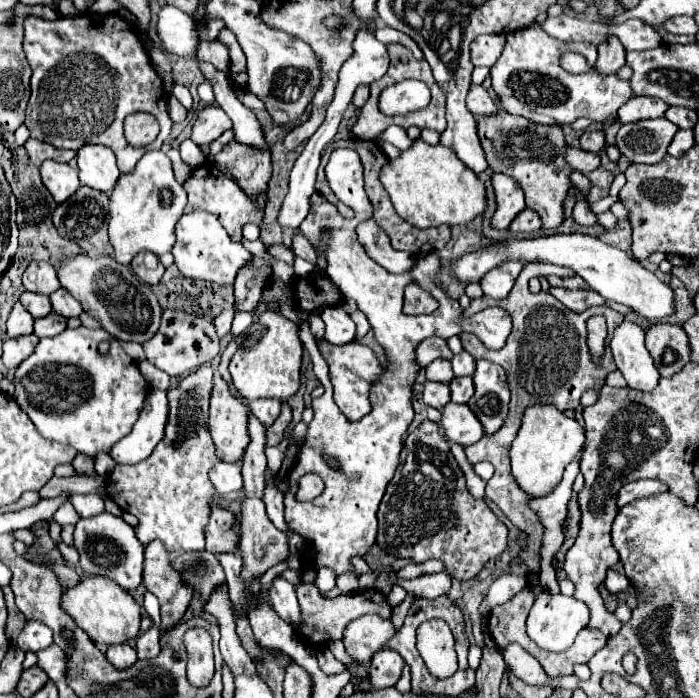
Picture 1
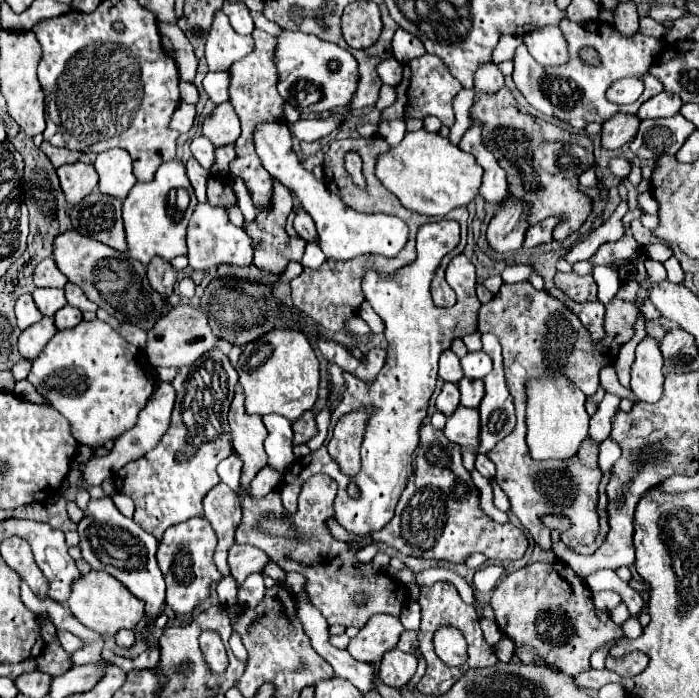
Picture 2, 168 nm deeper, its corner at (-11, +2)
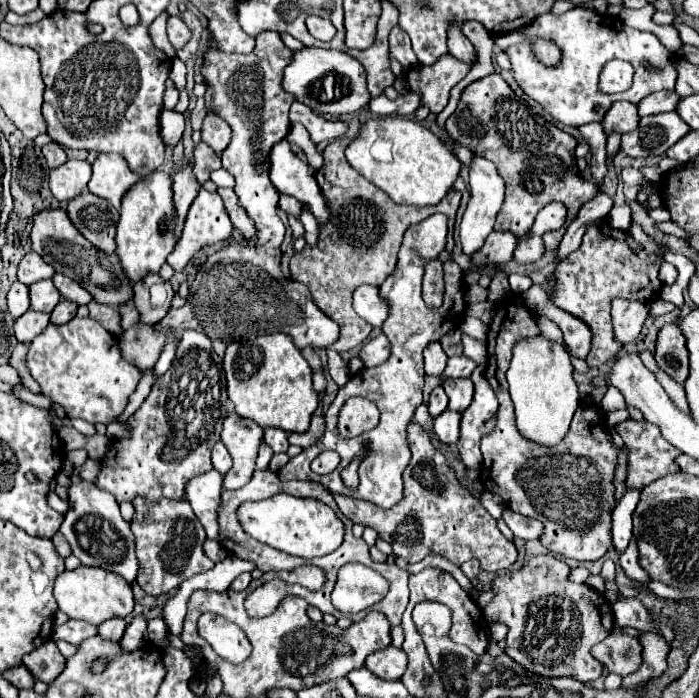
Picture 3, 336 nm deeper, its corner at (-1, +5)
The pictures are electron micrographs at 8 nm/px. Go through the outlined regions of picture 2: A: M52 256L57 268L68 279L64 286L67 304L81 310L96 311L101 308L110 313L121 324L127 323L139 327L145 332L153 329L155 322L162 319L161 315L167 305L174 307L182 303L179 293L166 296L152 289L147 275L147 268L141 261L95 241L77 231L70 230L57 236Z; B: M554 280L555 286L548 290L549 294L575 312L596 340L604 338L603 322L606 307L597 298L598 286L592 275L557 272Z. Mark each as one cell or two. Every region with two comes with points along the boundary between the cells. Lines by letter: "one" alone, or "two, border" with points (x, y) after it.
A: two, border (68, 282), (76, 284), (98, 307)
B: two, border (555, 286), (577, 301), (597, 299)

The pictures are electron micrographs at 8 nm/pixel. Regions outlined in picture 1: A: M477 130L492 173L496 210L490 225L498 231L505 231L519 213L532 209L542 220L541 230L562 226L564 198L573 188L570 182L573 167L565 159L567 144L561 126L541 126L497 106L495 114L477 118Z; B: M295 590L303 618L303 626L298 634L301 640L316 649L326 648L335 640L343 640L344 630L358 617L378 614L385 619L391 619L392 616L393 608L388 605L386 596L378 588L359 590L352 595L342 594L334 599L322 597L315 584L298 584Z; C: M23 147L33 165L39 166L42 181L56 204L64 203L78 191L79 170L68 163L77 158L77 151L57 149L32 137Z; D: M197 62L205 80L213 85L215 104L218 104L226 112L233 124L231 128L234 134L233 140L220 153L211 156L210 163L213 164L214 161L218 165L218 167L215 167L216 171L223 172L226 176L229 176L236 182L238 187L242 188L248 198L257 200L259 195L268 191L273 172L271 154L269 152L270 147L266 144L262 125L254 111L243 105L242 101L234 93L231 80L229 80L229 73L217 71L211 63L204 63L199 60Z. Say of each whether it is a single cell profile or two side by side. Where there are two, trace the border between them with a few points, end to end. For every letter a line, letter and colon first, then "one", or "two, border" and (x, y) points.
A: two, border (492, 173), (507, 174), (523, 193), (527, 208)
B: one
C: two, border (67, 163), (48, 158), (40, 166)
D: two, border (233, 140), (251, 146), (268, 151)

